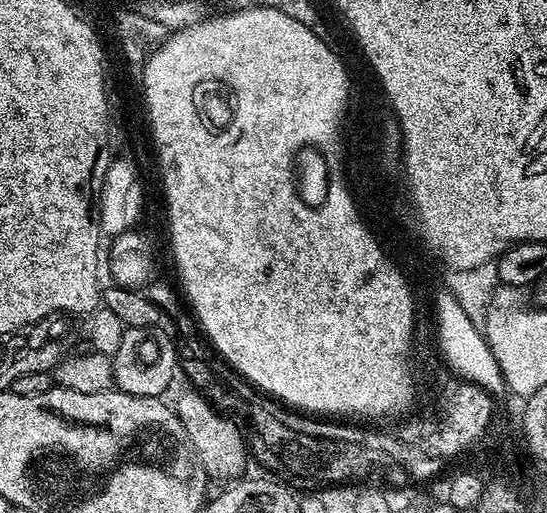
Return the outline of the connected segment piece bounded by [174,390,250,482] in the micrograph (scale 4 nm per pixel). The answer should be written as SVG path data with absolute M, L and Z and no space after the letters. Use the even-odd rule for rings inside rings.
M187 390L174 403L176 417L182 422L182 426L188 435L188 442L192 446L192 451L197 456L201 467L207 472L209 477L221 476L224 482L231 481L239 477L240 471L244 468L244 463L250 460L250 452L246 447L246 436L241 425L231 420L231 415L217 410L207 397L200 395L195 390Z

